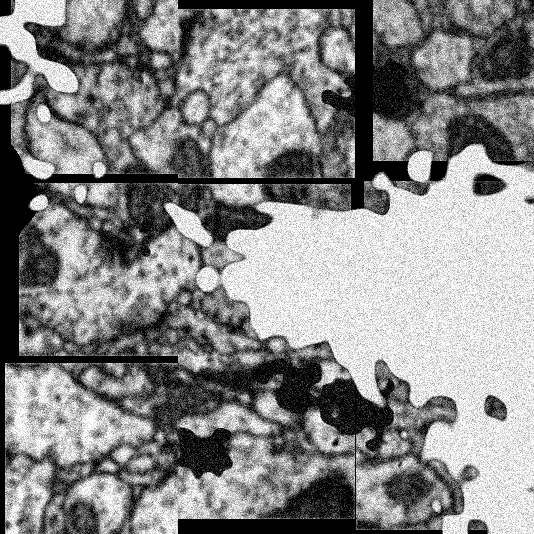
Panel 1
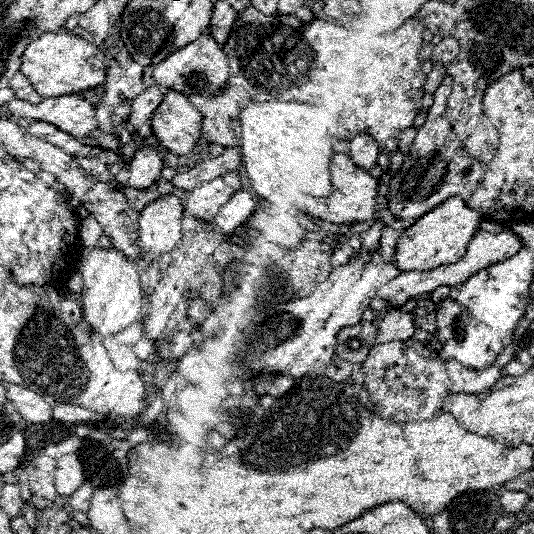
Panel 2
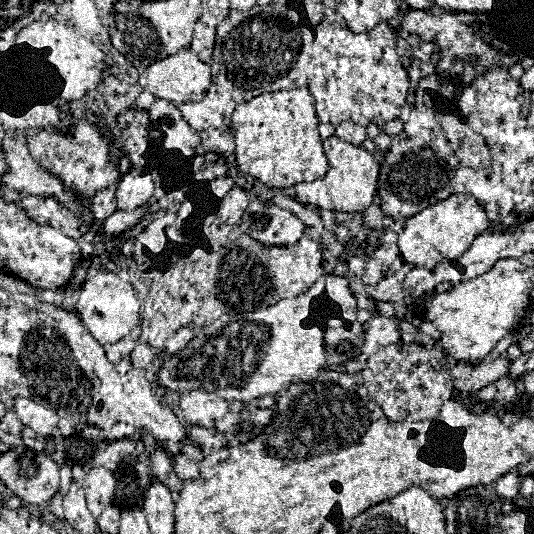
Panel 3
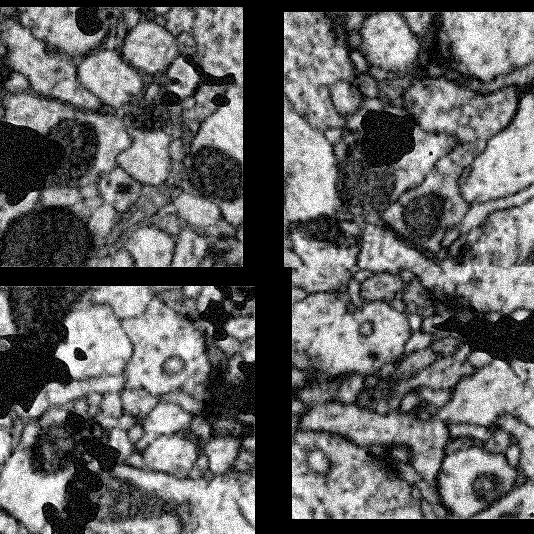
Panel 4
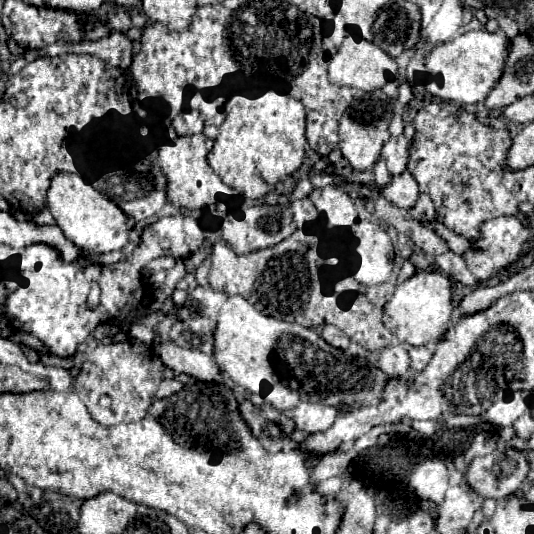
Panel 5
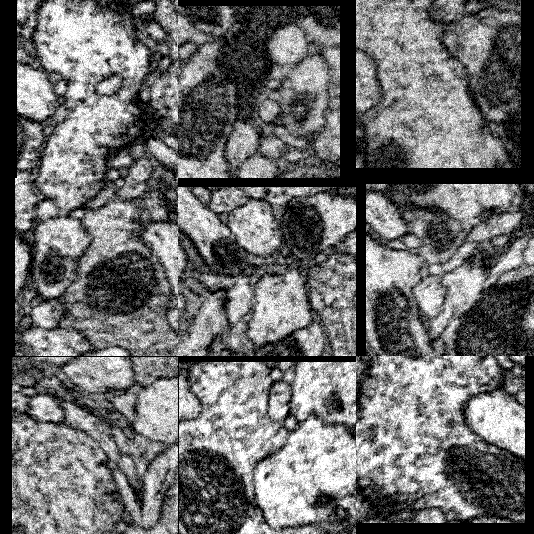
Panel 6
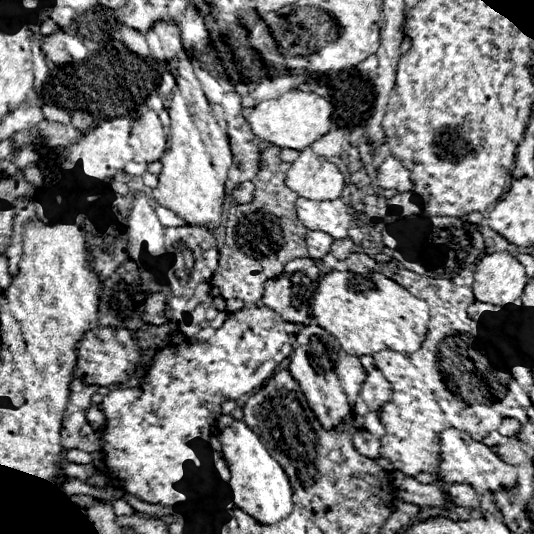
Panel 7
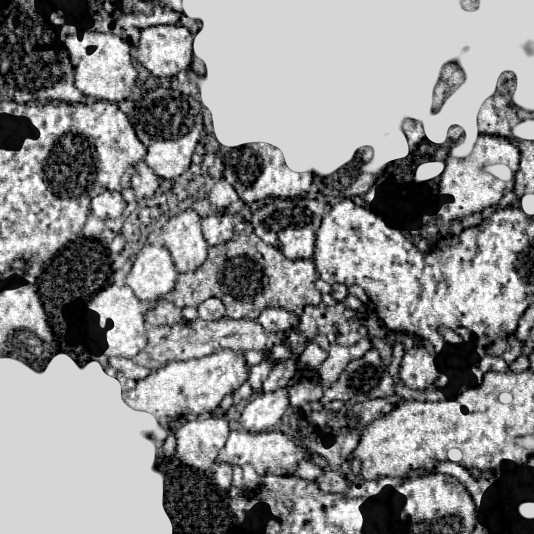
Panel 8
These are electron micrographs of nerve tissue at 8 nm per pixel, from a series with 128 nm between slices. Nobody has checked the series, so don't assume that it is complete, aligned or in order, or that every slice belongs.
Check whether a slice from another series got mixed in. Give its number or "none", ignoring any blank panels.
none

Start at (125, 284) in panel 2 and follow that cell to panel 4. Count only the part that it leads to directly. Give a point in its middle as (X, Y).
(90, 343)

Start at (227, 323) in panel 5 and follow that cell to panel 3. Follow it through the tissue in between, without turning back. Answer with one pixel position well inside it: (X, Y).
(238, 358)

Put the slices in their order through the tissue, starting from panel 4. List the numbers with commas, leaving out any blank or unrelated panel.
4, 1, 8, 7, 6, 5, 3, 2

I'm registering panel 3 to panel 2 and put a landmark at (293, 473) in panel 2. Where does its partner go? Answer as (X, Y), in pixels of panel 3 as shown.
(310, 466)

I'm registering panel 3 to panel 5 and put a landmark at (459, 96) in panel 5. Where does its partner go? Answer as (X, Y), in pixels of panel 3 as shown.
(75, 92)

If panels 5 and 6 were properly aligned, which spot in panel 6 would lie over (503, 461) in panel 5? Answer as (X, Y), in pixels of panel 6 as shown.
(293, 122)

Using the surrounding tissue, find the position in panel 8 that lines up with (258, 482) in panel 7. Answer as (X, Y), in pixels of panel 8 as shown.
(471, 183)

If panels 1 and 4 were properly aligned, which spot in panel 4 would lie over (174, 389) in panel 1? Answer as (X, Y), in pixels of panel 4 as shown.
(386, 365)

